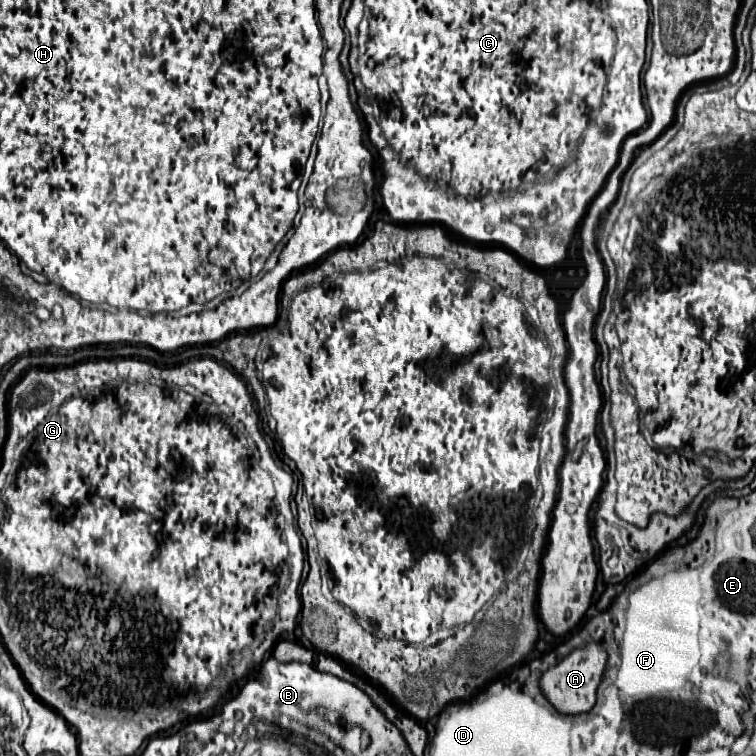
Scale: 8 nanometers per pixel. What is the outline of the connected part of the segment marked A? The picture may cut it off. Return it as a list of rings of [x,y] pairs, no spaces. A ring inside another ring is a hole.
[[[589,644],[589,646],[581,646],[573,650],[571,658],[569,656],[563,658],[555,668],[547,670],[541,676],[543,694],[563,714],[581,714],[591,710],[595,704],[595,690],[605,670],[605,660],[607,660],[607,654],[597,644]]]

